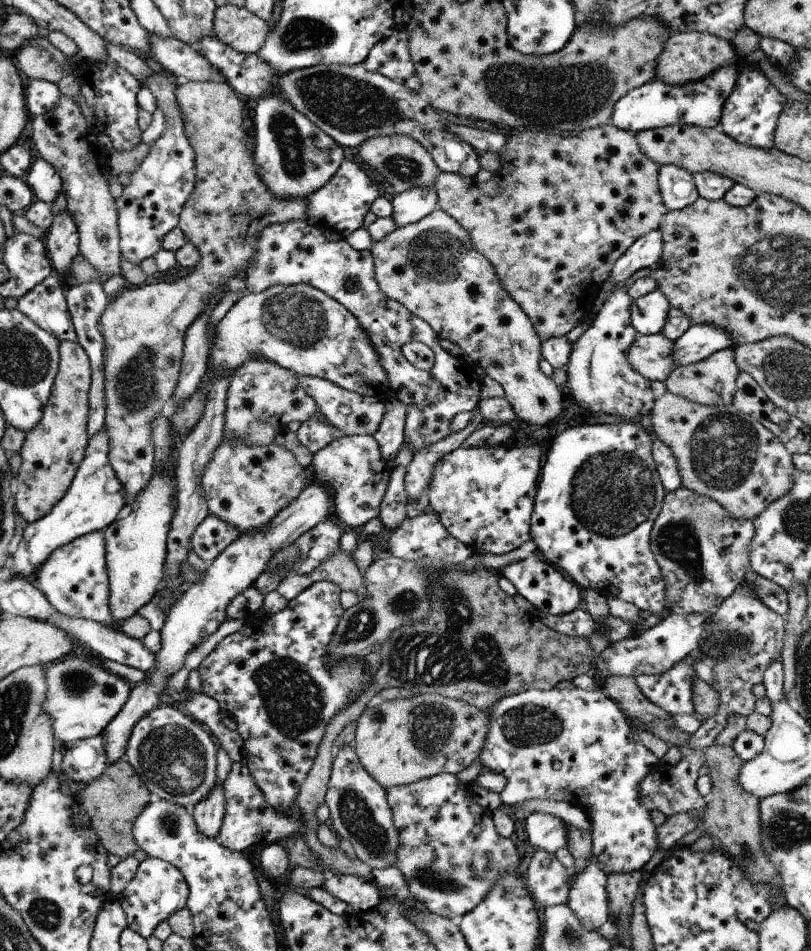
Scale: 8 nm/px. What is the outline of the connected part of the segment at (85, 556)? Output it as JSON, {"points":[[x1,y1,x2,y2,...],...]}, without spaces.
{"points":[[103,530,79,536,72,542,56,548,28,582,39,588,46,600,51,602,60,614,101,622,109,627,116,622,108,606,108,600,111,598,111,581,108,576,107,544]]}

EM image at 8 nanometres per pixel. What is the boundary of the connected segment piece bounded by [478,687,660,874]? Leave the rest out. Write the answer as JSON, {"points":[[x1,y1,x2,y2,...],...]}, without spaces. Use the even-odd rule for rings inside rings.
{"points":[[578,687,572,688,552,688,548,691,530,688,518,694,510,694,500,698,492,710,488,712,488,734,486,734,486,742,482,746,482,752,478,756,478,760,484,764,484,768,506,776,508,784,501,792,501,802,503,806,510,808,512,804,520,804,530,799,542,799,549,801,564,801,568,804,579,807,584,811,592,824,592,844,593,844,593,860,598,862,598,866,604,870,604,874,628,874,628,872,638,872,644,868,644,865,654,856,658,850,658,830,652,822,651,812,646,810,646,806,640,802,640,782,652,771,652,767,660,761,654,756,644,744,640,744,630,728,630,720,622,712,622,709,608,697,601,687,594,690,582,690]]}

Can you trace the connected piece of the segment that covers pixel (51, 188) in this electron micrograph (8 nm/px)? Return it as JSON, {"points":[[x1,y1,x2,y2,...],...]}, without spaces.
{"points":[[36,158,32,163,30,174,24,180,32,189,36,200,53,204,63,189,63,180,60,173,50,166,44,158]]}

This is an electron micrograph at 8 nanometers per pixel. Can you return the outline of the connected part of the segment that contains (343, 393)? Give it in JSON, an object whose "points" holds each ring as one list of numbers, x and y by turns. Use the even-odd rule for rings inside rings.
{"points":[[300,375,299,383,318,404,320,416,346,435,373,436,384,420,385,403,377,397,362,396,320,377]]}

